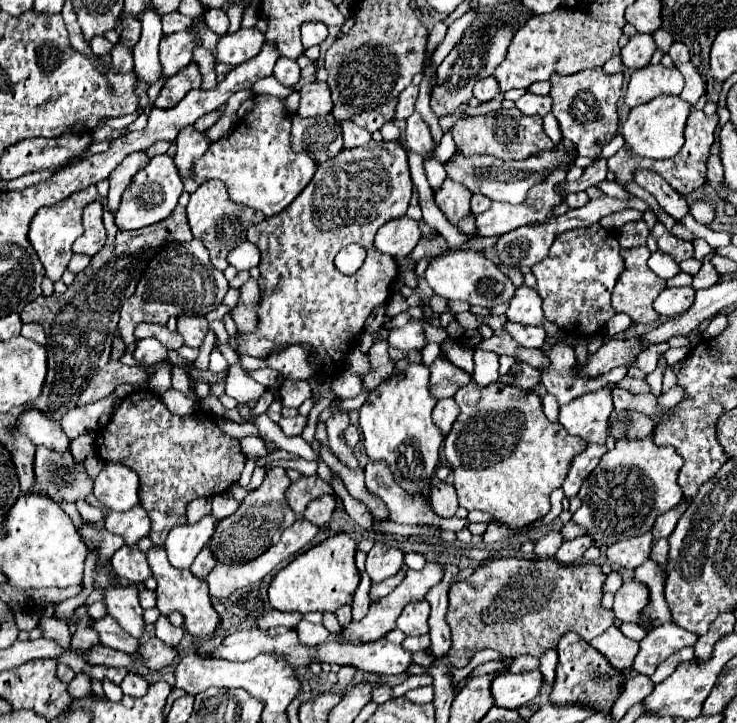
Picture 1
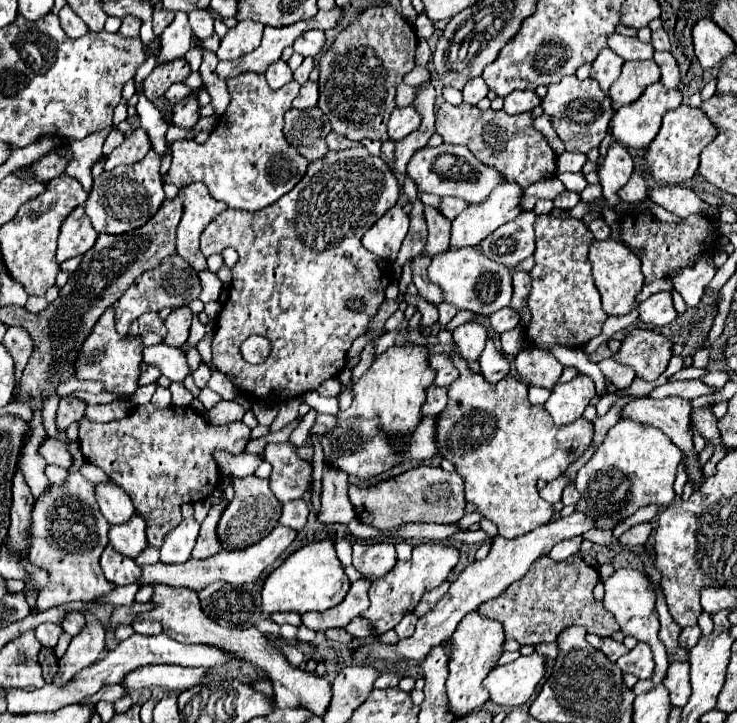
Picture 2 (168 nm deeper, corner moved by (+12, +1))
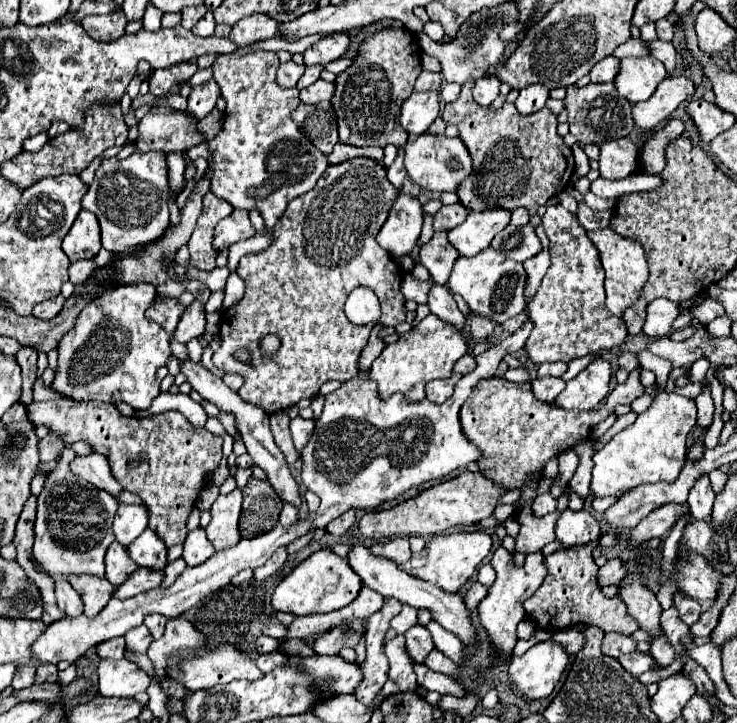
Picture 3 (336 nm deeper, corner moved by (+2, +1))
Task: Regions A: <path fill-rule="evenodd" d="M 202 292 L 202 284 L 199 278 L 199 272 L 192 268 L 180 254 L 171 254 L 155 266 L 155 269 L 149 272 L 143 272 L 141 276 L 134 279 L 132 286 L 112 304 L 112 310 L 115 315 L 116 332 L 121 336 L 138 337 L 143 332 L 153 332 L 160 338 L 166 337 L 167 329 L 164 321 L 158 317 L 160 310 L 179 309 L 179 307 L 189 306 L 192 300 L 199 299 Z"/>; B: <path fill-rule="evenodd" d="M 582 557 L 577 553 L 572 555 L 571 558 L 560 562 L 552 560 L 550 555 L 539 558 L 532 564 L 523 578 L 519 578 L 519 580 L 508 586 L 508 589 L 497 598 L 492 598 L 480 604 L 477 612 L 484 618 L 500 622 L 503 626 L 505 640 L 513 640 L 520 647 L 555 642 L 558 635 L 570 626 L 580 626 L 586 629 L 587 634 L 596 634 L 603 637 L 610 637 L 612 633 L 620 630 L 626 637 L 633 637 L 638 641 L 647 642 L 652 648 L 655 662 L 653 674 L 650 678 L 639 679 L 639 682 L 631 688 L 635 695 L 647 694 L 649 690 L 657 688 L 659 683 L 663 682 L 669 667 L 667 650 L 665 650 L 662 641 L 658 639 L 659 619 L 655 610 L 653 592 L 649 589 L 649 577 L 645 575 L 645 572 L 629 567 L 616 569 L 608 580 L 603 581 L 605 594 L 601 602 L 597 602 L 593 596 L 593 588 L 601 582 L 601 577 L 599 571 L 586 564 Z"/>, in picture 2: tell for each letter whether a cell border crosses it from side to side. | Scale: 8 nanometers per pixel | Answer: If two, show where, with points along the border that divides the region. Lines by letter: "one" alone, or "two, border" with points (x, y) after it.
A: two, border (157, 313), (142, 313), (129, 326), (127, 329), (128, 334)
B: two, border (600, 603), (614, 618), (619, 629)

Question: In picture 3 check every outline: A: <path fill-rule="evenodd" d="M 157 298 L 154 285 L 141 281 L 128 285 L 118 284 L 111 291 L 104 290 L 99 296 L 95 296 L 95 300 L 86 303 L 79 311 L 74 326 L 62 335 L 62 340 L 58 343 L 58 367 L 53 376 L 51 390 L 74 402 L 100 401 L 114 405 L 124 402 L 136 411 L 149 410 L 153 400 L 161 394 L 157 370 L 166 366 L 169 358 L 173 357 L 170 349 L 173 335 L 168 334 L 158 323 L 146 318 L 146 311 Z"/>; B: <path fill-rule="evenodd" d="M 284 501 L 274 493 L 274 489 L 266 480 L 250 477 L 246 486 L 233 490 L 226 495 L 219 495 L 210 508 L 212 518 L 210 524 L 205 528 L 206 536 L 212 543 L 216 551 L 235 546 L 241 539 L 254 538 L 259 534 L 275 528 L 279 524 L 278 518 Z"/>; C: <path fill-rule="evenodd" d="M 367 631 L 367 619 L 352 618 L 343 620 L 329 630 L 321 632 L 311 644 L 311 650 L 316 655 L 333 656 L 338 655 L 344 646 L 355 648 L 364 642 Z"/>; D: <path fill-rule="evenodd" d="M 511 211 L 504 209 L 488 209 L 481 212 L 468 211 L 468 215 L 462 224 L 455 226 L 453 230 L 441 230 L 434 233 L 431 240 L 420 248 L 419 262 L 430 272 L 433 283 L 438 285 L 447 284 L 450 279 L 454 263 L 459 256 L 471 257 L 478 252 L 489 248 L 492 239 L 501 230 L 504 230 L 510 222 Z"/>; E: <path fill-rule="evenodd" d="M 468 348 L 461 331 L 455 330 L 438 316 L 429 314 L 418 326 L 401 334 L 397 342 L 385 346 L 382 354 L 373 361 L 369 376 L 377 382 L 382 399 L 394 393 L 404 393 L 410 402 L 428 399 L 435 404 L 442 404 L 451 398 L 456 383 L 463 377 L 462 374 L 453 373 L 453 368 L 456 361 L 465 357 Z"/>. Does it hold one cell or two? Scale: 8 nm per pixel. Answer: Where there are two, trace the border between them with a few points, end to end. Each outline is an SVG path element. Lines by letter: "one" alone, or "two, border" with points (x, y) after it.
A: one
B: two, border (241, 491), (242, 503), (238, 519), (238, 529), (241, 536)
C: one
D: two, border (448, 231), (446, 240), (460, 255)
E: two, border (452, 374), (440, 378), (432, 378), (424, 387), (426, 398)

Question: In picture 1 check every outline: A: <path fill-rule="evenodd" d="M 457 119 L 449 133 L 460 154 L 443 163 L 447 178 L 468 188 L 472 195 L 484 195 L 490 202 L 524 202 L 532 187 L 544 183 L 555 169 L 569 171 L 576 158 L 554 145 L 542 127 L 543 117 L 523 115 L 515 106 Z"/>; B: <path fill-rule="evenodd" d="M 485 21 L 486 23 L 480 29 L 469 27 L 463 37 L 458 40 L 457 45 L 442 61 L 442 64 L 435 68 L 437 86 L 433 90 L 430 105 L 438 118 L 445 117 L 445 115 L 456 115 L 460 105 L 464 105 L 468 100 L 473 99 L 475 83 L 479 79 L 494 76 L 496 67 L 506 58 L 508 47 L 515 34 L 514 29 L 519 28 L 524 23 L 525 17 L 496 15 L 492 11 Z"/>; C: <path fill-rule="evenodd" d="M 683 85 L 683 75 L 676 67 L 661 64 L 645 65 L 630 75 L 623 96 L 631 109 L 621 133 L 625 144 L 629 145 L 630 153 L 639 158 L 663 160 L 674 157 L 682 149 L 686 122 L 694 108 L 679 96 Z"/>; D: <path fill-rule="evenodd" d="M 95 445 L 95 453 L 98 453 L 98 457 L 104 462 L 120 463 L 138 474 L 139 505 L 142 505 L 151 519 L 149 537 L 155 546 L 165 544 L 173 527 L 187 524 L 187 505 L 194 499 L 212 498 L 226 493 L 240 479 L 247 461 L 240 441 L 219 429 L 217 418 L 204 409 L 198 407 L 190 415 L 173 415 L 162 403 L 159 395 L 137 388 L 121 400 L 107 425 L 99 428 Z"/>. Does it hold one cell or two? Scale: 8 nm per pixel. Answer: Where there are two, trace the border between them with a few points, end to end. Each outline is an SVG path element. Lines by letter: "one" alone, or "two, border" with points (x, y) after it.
A: two, border (557, 147), (539, 151), (521, 160), (503, 159), (476, 152), (470, 155), (460, 154)
B: one
C: two, border (678, 95), (661, 94), (651, 101), (631, 108)
D: one

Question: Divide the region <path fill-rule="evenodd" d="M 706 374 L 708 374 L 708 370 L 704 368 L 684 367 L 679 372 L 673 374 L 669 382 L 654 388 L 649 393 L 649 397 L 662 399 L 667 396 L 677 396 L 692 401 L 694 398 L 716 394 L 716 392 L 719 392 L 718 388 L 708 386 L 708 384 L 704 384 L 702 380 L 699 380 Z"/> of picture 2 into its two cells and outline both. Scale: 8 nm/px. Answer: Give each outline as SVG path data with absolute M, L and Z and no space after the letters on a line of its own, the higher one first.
M690 366L689 368L684 367L679 372L676 372L670 378L671 381L676 380L684 380L684 379L700 379L702 376L706 376L708 374L708 370L704 368L696 368L694 366Z
M699 379L669 380L666 384L654 388L649 393L649 397L662 399L667 396L677 396L692 401L694 398L716 394L716 392L719 392L718 388L708 386L708 384L704 384L704 382Z

